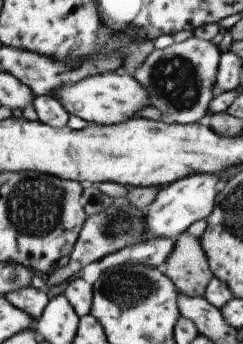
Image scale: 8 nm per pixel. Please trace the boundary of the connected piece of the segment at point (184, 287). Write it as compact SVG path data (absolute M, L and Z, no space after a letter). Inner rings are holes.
M183 231L174 241L173 250L159 269L174 284L178 293L203 297L213 275L198 240Z

